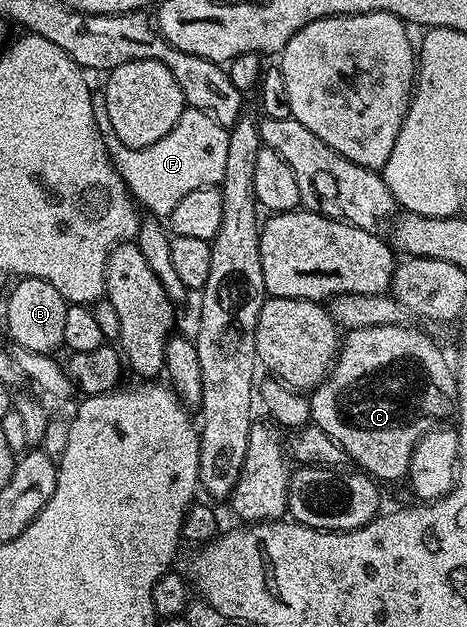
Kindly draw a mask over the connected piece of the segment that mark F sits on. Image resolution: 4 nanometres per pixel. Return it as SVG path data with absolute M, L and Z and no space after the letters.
M105 92L93 94L92 111L110 161L130 190L130 196L143 210L146 208L150 212L147 214L158 219L169 218L170 212L174 210L176 203L180 203L180 199L184 199L184 195L189 195L200 187L221 186L224 163L228 159L228 129L227 126L216 123L216 119L208 119L204 111L189 107L183 109L180 119L176 119L176 127L172 127L172 131L168 131L164 139L156 139L156 143L139 149L122 145L116 131L112 131L112 123L108 123Z

